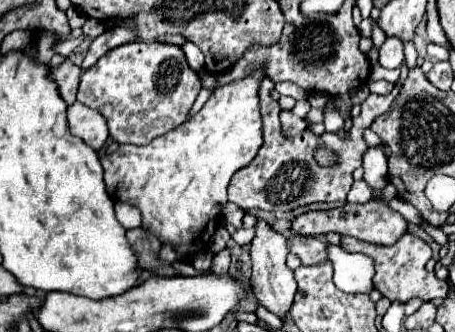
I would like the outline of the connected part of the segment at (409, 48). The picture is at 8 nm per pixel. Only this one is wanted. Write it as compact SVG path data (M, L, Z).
M412 41L403 43L405 62L409 69L417 67L417 51Z

